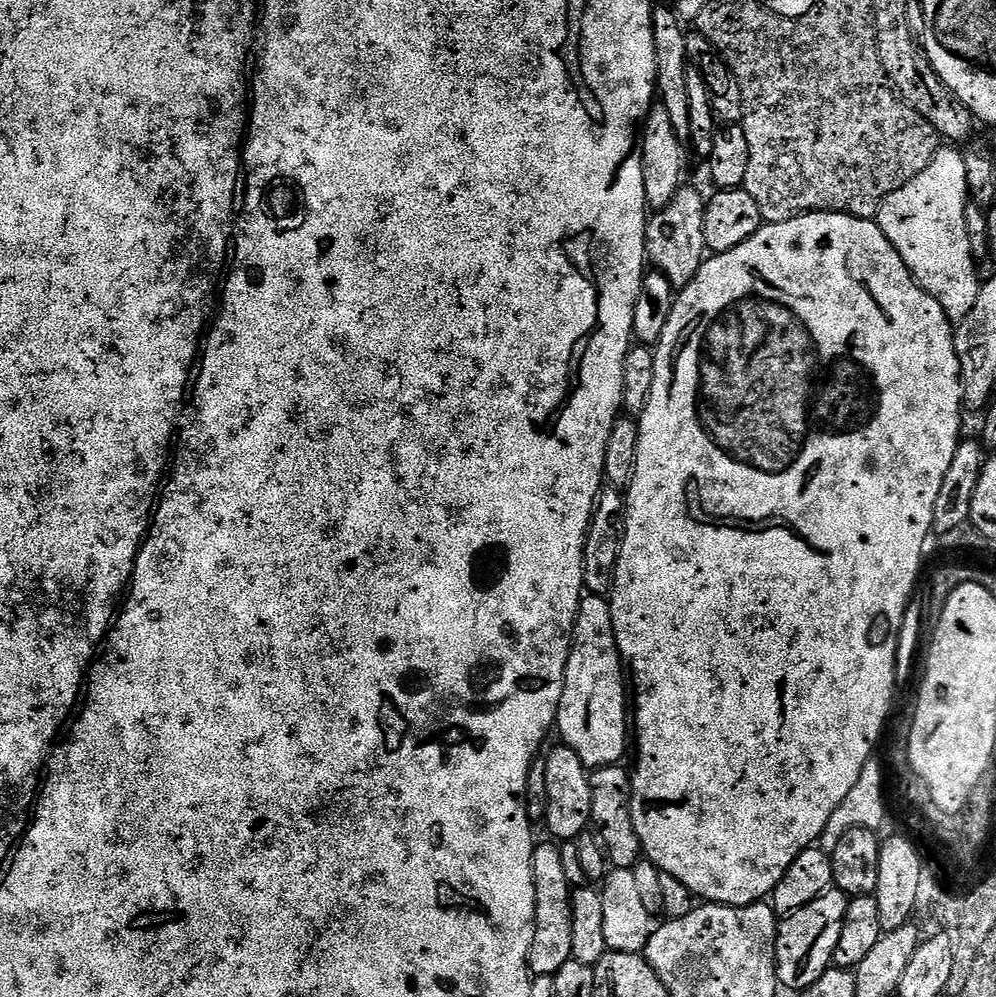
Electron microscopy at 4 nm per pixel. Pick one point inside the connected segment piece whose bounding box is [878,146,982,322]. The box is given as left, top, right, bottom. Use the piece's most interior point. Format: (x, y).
(925, 220)

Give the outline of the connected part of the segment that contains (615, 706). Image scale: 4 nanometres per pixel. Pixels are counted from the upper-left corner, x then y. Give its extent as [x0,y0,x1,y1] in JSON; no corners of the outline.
[555,594,630,770]

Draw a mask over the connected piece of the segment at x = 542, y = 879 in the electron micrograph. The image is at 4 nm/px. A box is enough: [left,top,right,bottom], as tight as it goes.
[528,842,573,977]

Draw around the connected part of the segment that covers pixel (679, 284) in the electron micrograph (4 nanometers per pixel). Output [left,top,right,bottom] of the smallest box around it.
[644,186,708,288]

